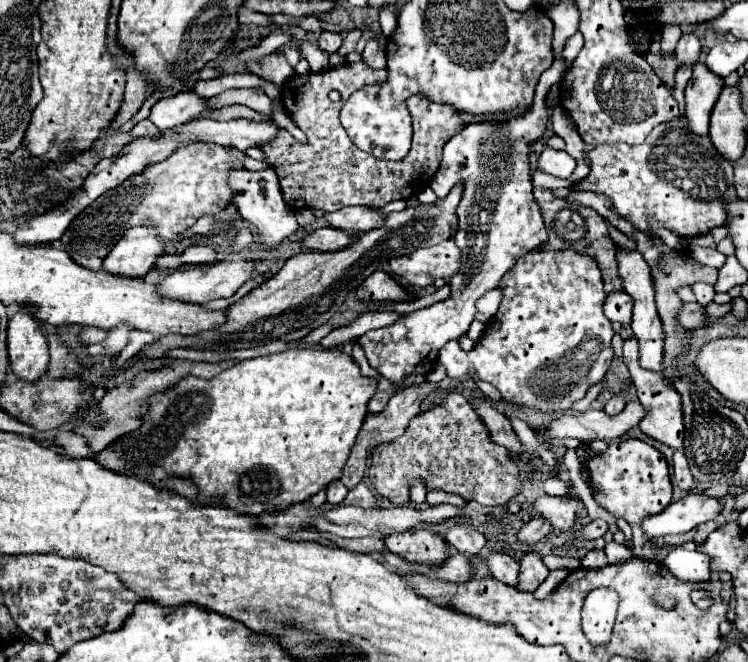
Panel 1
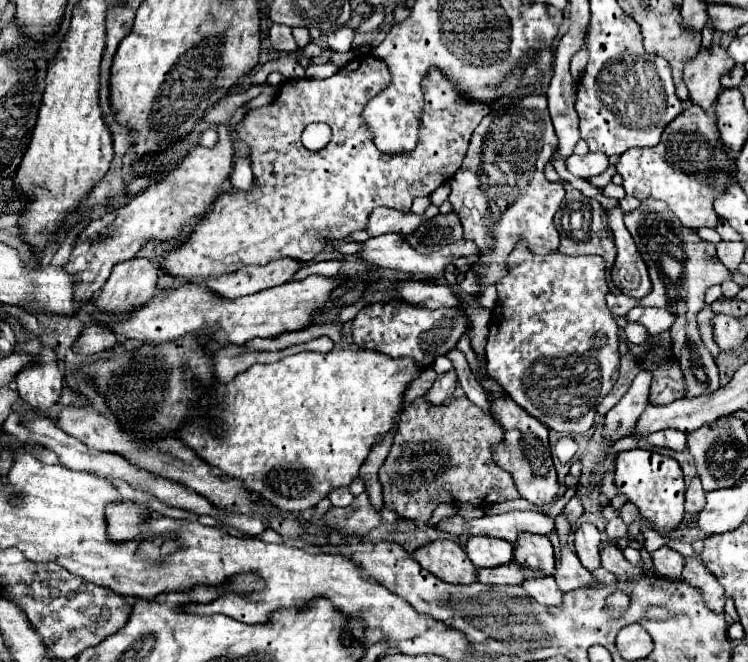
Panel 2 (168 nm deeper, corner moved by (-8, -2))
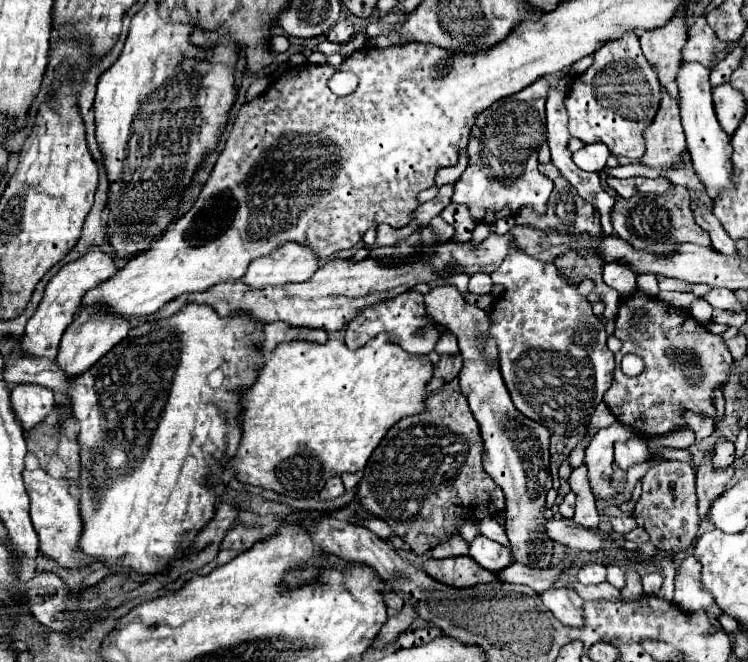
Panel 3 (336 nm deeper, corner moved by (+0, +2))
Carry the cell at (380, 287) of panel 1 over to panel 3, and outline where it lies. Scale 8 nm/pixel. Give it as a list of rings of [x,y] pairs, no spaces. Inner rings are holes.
[[[439,285],[439,287],[433,287],[427,295],[425,295],[425,309],[427,309],[427,313],[439,323],[439,325],[443,325],[443,327],[447,327],[455,337],[457,337],[457,341],[459,341],[459,351],[461,351],[461,357],[463,357],[463,369],[461,369],[461,373],[459,373],[459,383],[461,383],[461,391],[463,391],[463,395],[467,397],[467,401],[469,401],[469,407],[471,407],[471,413],[473,413],[473,417],[475,417],[475,421],[479,423],[479,427],[481,427],[481,439],[483,439],[483,469],[487,471],[487,475],[503,489],[503,493],[505,493],[505,497],[507,497],[507,519],[505,519],[505,531],[507,531],[507,537],[509,537],[509,543],[511,543],[511,557],[515,559],[515,561],[519,561],[519,563],[525,563],[525,565],[529,565],[529,567],[549,567],[549,561],[551,561],[551,555],[553,555],[553,541],[543,533],[543,521],[545,521],[545,517],[543,517],[543,513],[541,513],[541,509],[545,507],[545,495],[547,495],[547,491],[551,489],[551,475],[549,475],[549,429],[547,427],[543,427],[543,425],[539,425],[539,423],[535,423],[535,421],[531,421],[531,419],[527,419],[523,413],[519,413],[517,409],[515,409],[515,405],[513,405],[513,401],[511,401],[511,397],[509,397],[509,391],[507,391],[507,387],[505,387],[505,383],[503,383],[503,377],[501,377],[501,373],[499,373],[499,359],[497,359],[497,345],[495,345],[495,341],[491,341],[491,337],[487,337],[487,329],[489,329],[489,313],[485,311],[485,309],[479,309],[477,305],[471,305],[471,303],[467,303],[465,299],[463,299],[463,295],[453,287],[453,285]]]

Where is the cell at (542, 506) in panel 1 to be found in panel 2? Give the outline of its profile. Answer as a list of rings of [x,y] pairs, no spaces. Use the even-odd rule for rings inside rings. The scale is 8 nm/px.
[[[583,523],[575,531],[575,551],[577,551],[577,557],[579,557],[581,565],[587,571],[593,571],[595,567],[601,565],[599,545],[601,545],[601,535],[599,535],[599,531],[597,531],[595,525]]]

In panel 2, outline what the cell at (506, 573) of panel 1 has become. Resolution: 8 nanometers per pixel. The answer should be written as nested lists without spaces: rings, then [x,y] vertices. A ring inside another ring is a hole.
[[[553,577],[527,579],[521,587],[523,587],[537,603],[543,603],[543,605],[549,605],[549,607],[561,605],[561,601],[563,601],[563,591],[557,587],[557,583],[555,583]]]

